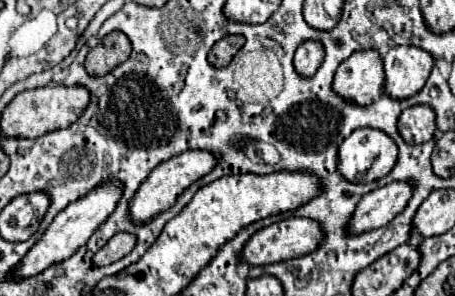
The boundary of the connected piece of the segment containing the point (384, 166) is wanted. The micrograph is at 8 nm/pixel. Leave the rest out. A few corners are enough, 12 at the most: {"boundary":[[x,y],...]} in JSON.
{"boundary":[[373,127],[339,147],[347,181],[383,179],[397,161],[395,141]]}

